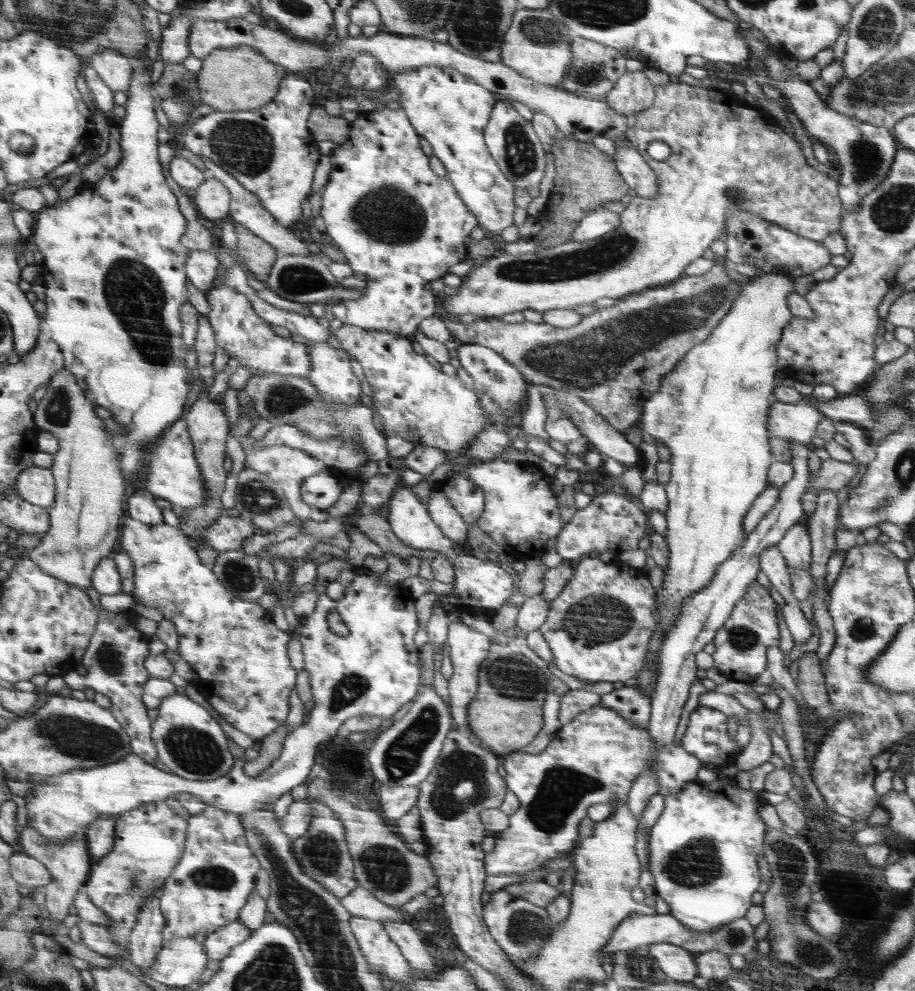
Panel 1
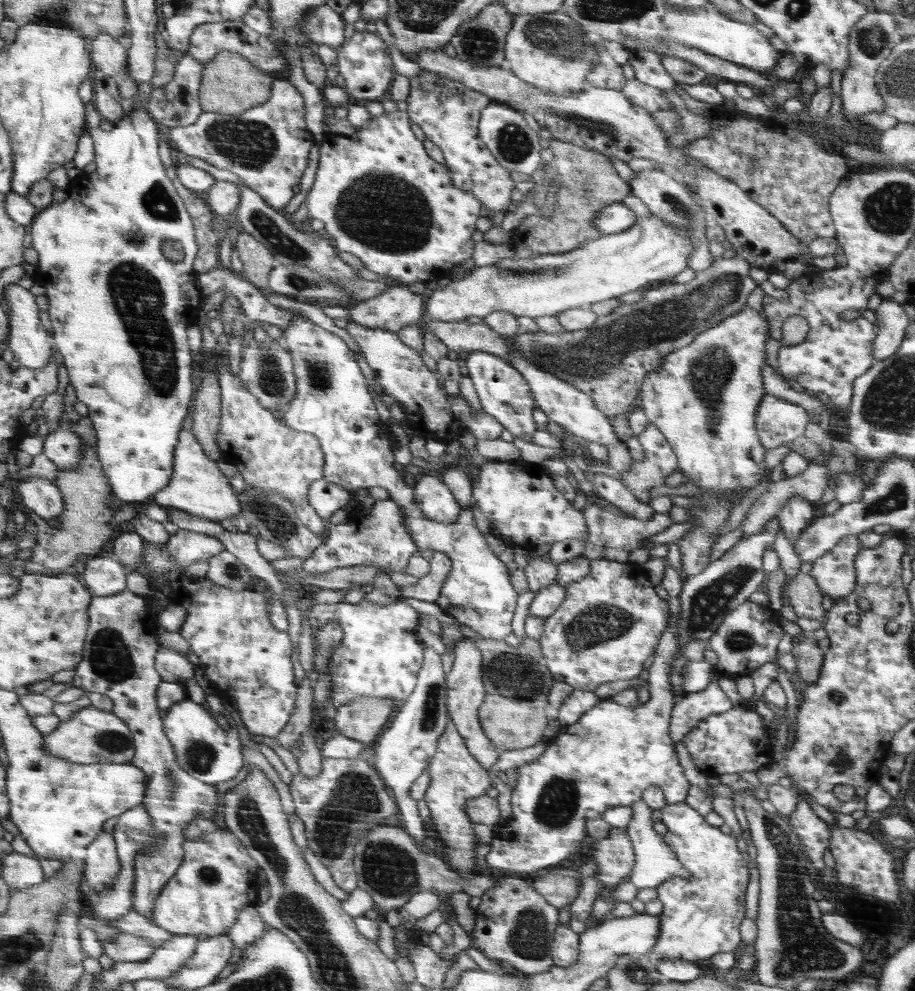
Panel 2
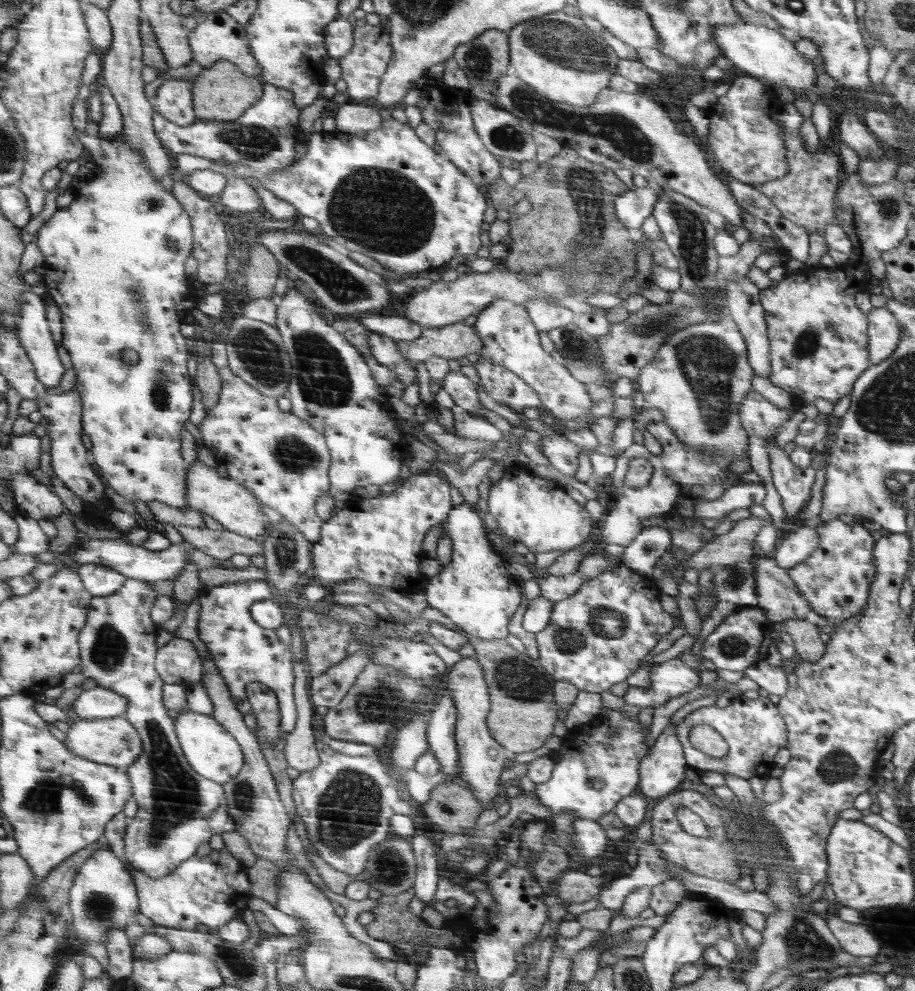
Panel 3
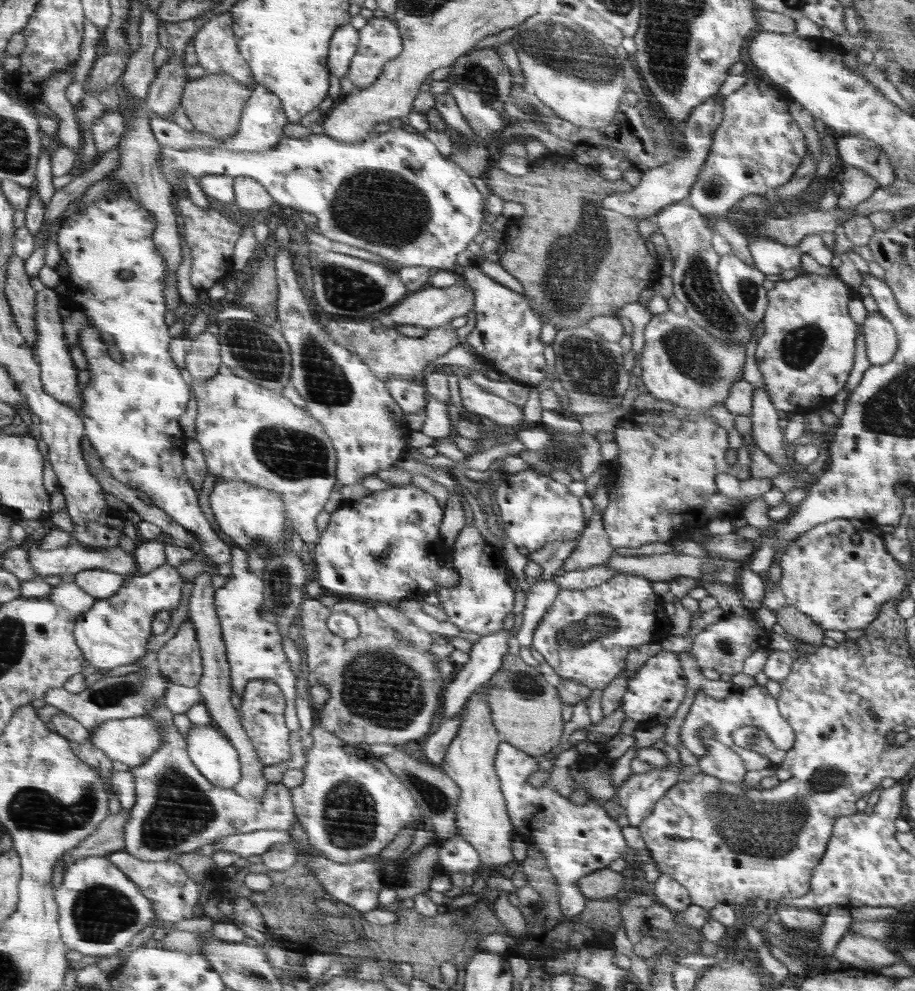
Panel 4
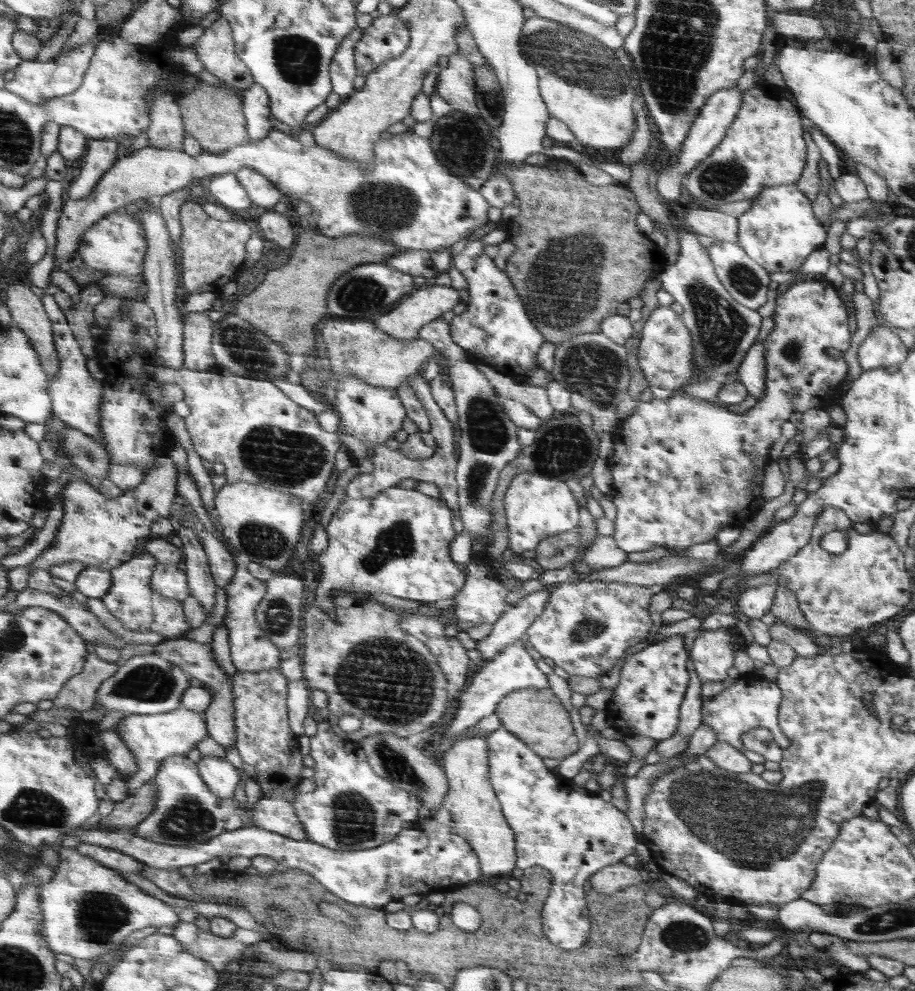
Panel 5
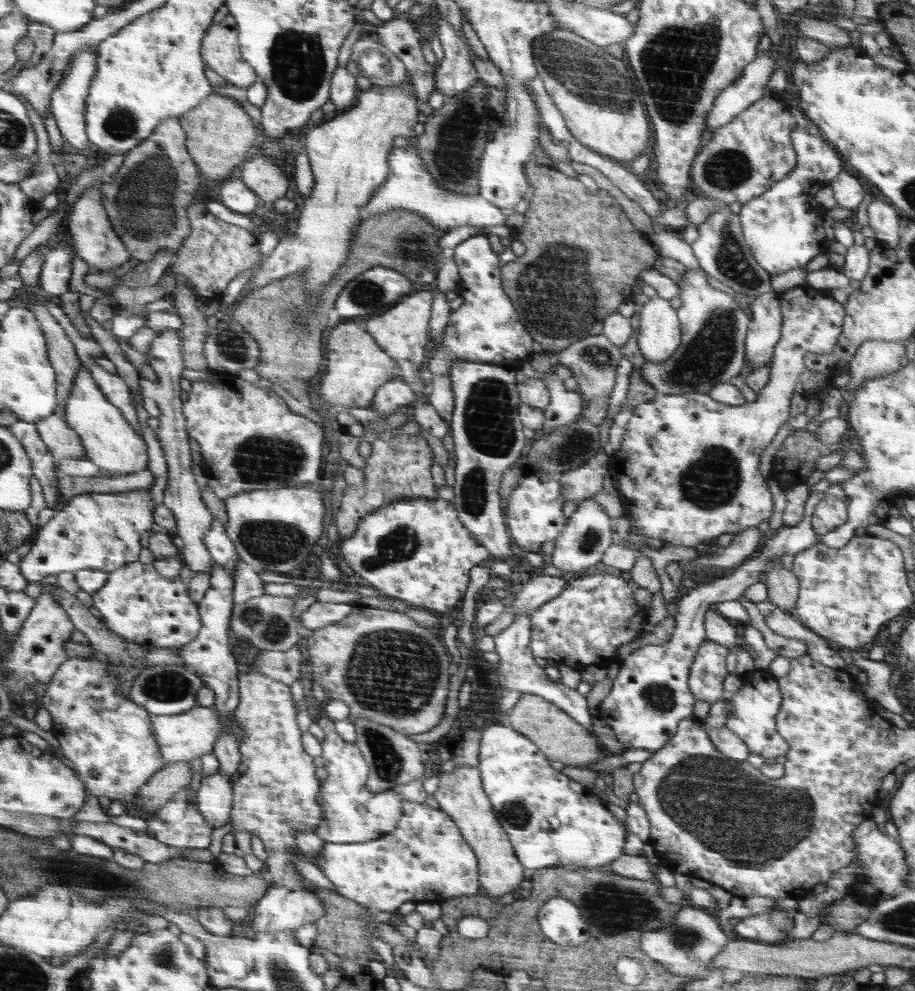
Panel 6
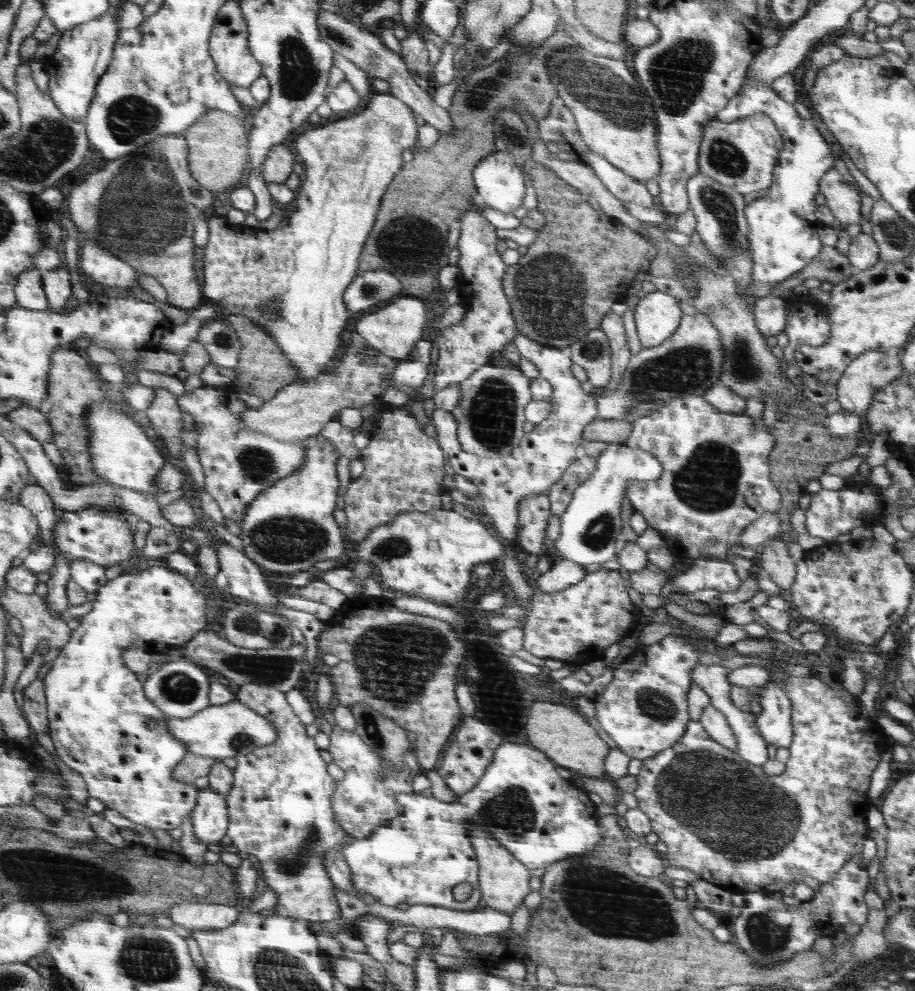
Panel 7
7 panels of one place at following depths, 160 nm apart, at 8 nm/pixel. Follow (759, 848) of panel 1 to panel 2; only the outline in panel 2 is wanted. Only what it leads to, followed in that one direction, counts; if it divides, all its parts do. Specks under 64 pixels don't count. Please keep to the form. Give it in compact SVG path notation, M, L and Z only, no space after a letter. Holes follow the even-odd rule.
M686 802L661 808L660 820L666 826L665 843L691 877L672 877L656 887L663 911L658 916L659 941L648 954L650 960L654 964L666 957L696 962L718 953L734 952L740 944L738 926L747 910L744 894L750 880L748 864L736 848L736 836L724 836L722 828L718 830L707 823L704 815Z

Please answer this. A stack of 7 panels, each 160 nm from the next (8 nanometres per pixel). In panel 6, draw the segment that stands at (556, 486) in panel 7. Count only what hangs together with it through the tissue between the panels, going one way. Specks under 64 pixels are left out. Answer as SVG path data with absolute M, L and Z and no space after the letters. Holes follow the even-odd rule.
M600 450L580 468L569 470L558 479L563 487L563 497L568 500L582 501L603 490L604 475L609 472L611 455Z

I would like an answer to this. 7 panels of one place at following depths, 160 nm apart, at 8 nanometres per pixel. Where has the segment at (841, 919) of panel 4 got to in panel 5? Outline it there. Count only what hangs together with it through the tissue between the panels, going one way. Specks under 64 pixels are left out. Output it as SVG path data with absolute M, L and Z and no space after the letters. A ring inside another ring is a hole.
M814 930L809 931L808 940L812 946L834 955L836 962L839 962L843 967L850 968L853 972L865 973L865 971L871 968L866 958L854 954L843 939L836 935Z

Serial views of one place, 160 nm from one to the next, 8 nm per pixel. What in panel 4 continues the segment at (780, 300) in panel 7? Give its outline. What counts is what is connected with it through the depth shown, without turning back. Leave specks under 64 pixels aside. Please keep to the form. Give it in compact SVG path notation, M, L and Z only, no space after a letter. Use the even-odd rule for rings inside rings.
M754 388L754 404L752 405L752 434L756 445L774 464L782 467L783 474L793 472L791 463L786 455L787 448L782 445L783 433L778 427L778 420L782 417L780 410L766 390Z

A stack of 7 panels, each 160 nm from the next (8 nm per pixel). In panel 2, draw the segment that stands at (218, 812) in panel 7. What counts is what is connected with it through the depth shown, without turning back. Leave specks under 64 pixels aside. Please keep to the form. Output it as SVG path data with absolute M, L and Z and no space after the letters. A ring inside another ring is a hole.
M185 698L168 709L164 720L165 732L175 746L180 767L200 782L218 786L235 778L238 771L246 766L242 754L244 746L238 740L236 730L223 730L209 713L205 705Z

